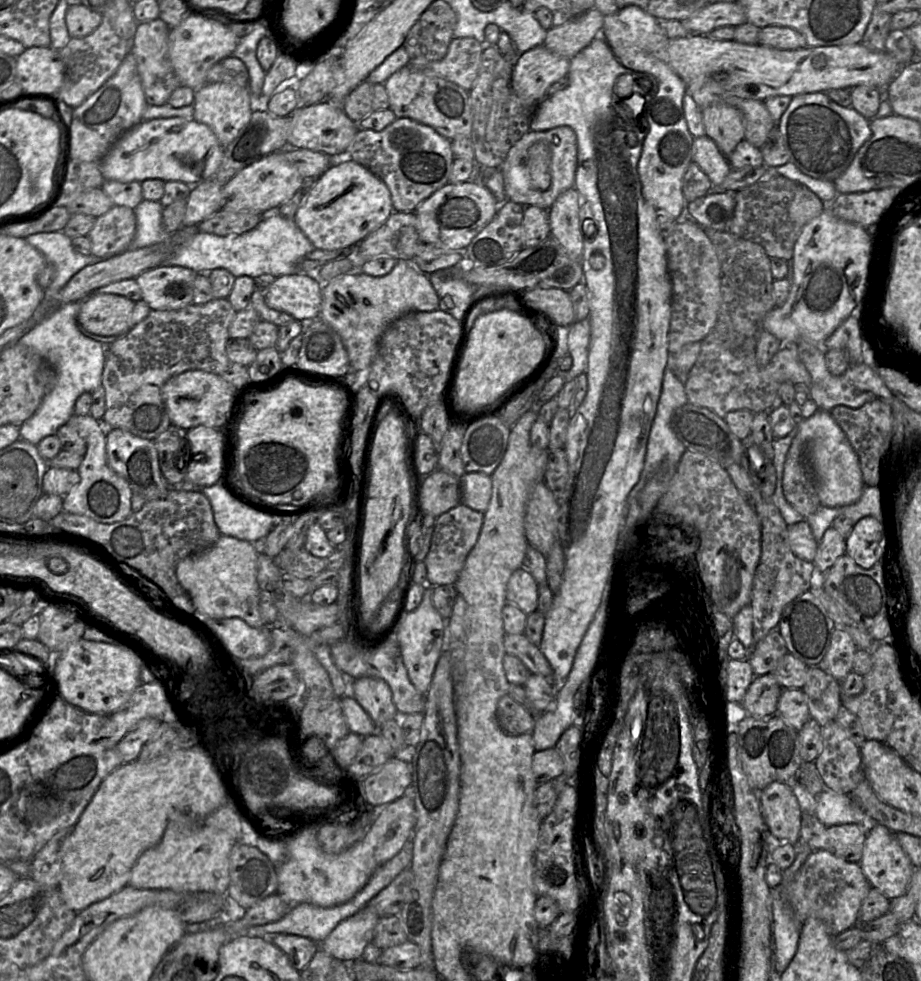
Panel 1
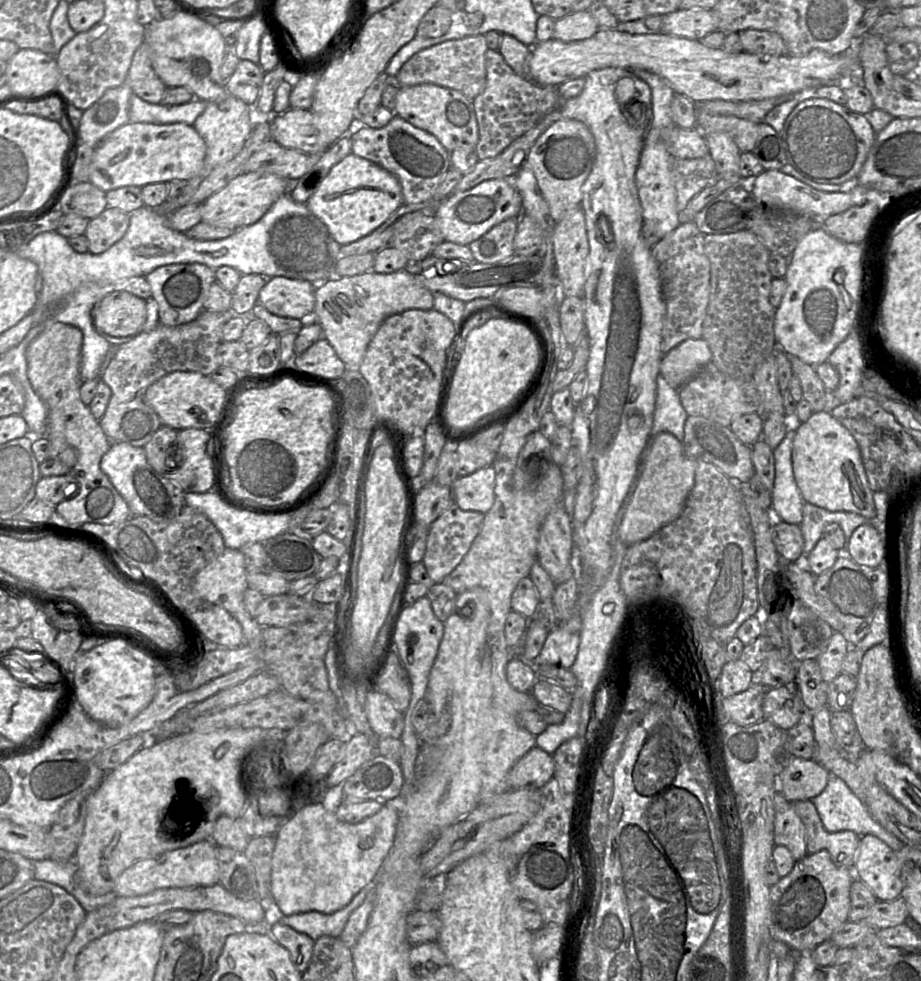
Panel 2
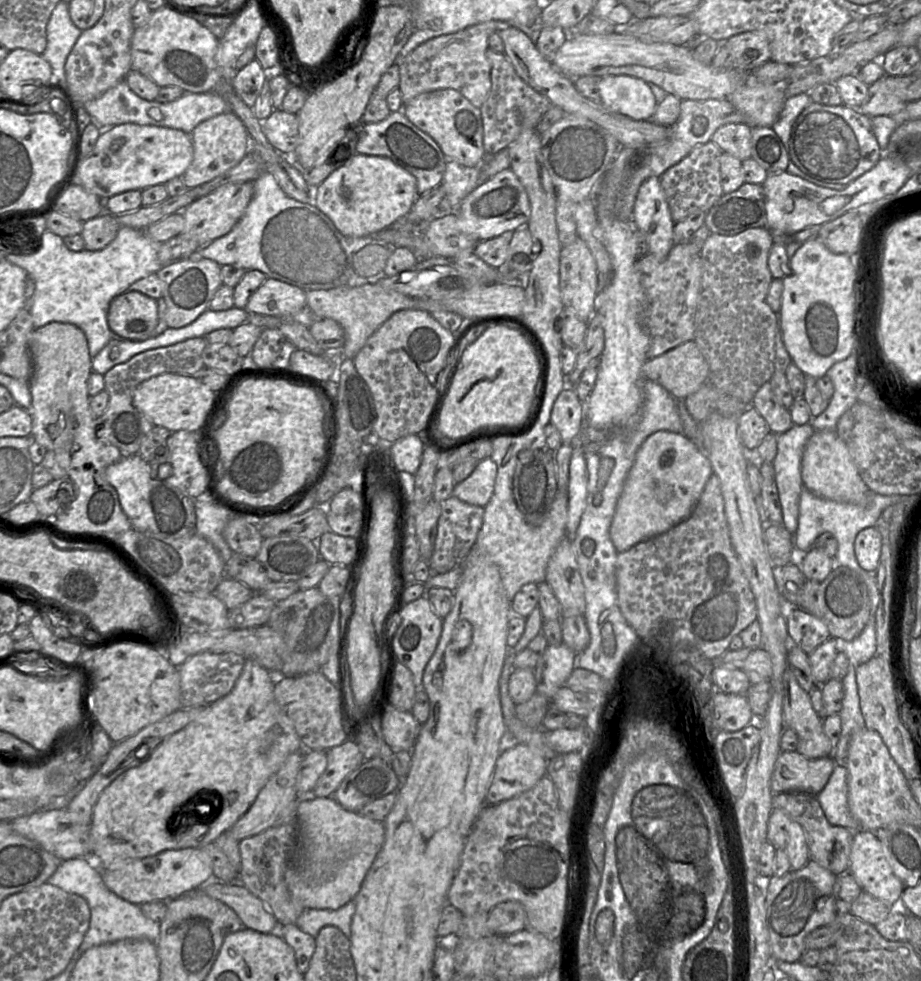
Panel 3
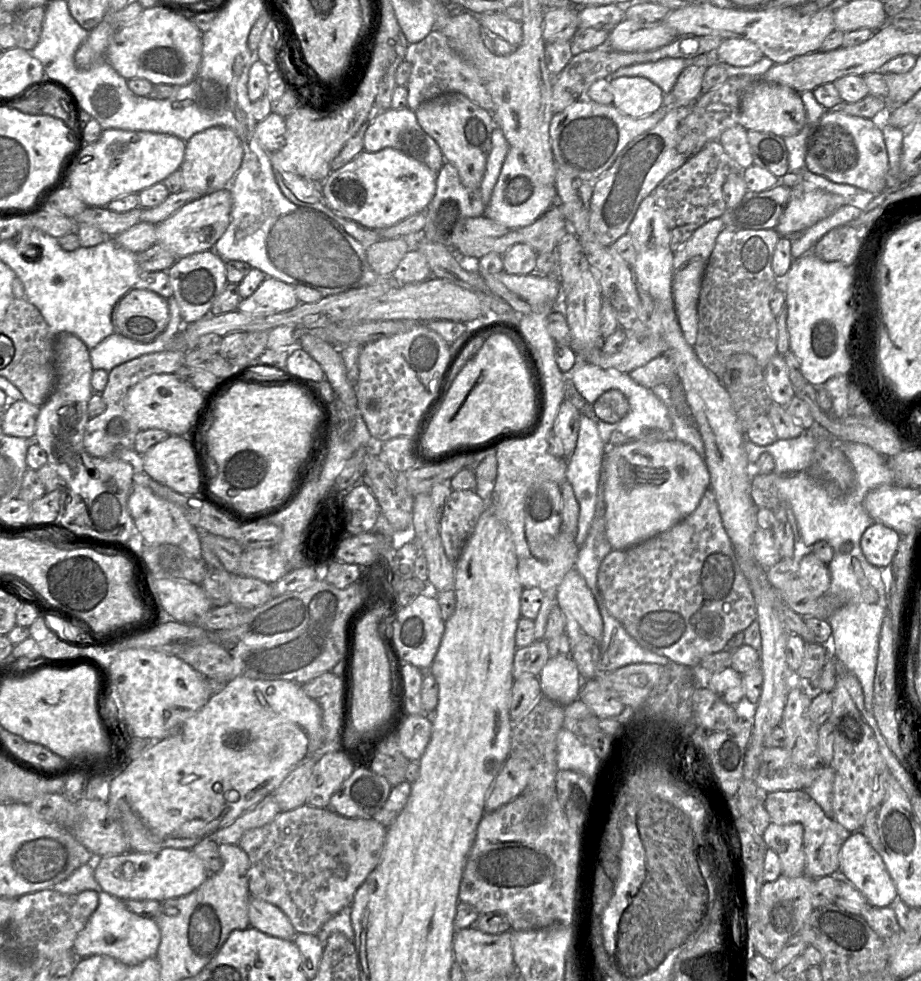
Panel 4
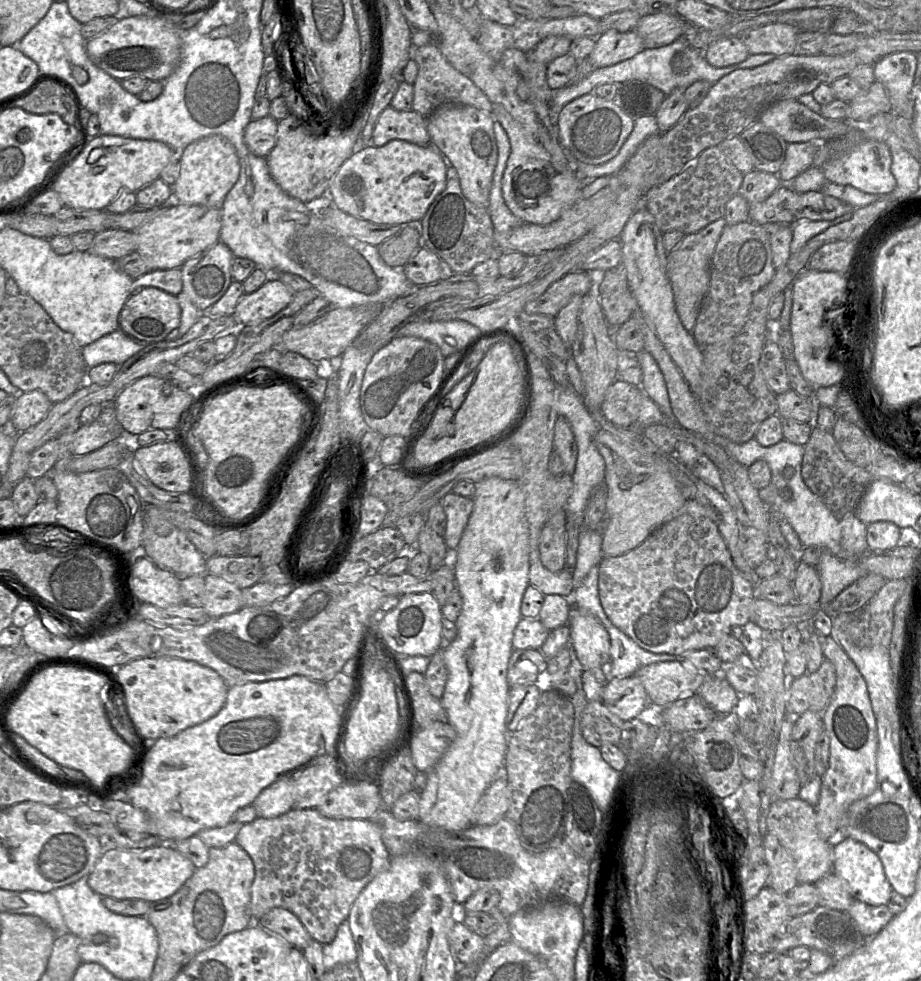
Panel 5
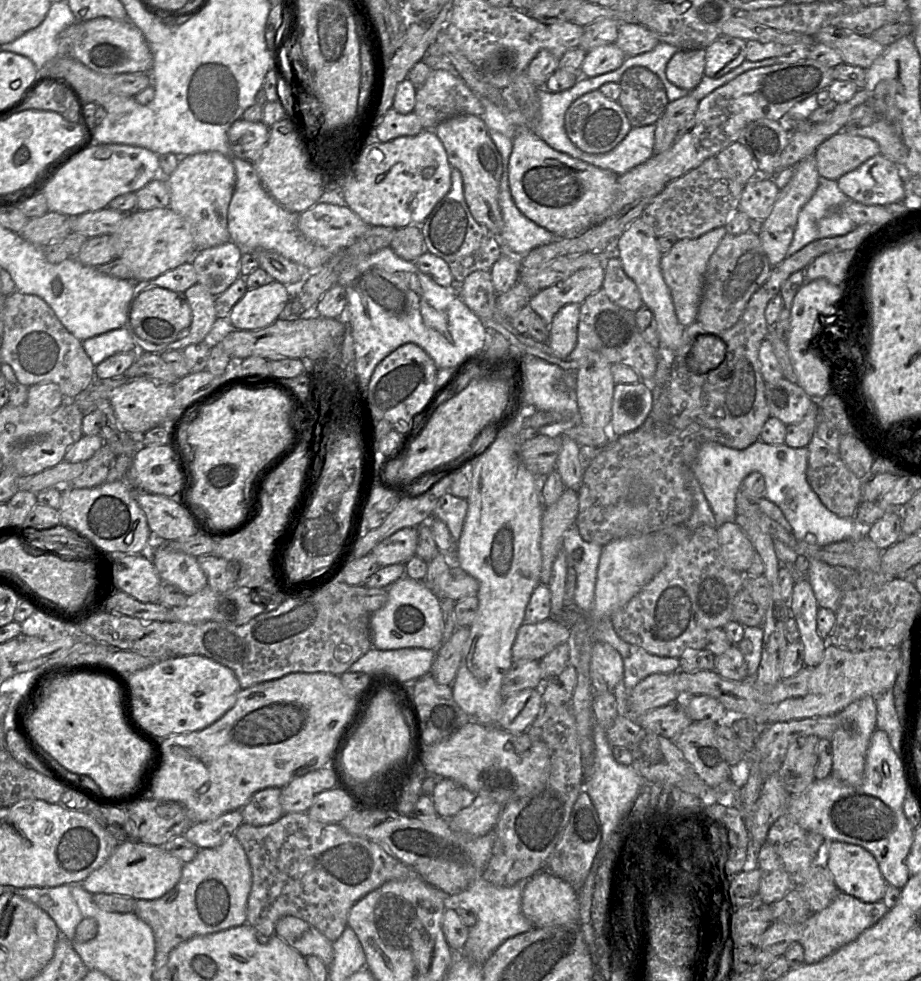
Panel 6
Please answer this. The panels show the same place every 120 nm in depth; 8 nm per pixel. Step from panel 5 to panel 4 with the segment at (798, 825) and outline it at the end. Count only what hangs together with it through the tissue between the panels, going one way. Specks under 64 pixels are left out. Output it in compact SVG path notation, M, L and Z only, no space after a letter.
M779 790L767 793L763 795L763 803L772 823L778 825L800 823L803 826L805 875L817 879L839 874L839 852L850 832L832 817L826 816L820 806L805 790Z

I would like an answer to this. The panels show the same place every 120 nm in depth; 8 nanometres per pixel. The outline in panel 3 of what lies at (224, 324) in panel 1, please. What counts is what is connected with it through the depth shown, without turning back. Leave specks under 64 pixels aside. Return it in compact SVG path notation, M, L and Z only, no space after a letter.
M205 337L189 338L166 347L146 350L128 361L112 367L103 375L109 403L104 413L95 418L97 438L106 444L117 447L122 456L138 454L142 439L152 430L154 425L133 405L133 393L136 387L151 377L164 373L194 375L205 367L202 353L207 345Z

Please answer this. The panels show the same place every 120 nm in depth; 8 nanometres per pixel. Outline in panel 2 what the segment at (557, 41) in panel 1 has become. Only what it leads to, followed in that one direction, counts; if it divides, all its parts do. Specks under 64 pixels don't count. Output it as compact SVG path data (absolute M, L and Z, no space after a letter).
M588 10L571 12L555 21L554 39L571 42L592 37L600 27Z

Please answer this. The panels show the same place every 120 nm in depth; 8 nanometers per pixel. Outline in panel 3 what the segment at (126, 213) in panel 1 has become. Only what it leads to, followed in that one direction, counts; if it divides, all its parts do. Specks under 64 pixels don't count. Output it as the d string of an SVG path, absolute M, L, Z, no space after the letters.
M107 211L85 221L81 232L85 249L97 251L105 248L115 239L120 227L117 217Z

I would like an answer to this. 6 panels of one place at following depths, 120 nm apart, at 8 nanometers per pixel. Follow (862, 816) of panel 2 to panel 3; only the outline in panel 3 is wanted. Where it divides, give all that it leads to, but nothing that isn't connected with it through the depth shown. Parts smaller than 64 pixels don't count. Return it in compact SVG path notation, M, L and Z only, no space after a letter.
M835 765L825 787L815 797L831 825L841 826L855 832L861 828L848 807L847 778L845 766Z

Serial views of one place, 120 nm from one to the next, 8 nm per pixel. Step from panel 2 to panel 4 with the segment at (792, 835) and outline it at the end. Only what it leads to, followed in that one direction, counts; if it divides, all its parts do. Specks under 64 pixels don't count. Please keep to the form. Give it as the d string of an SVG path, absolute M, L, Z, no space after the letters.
M770 823L763 833L768 849L774 850L781 862L783 876L796 878L804 874L803 826L800 823Z

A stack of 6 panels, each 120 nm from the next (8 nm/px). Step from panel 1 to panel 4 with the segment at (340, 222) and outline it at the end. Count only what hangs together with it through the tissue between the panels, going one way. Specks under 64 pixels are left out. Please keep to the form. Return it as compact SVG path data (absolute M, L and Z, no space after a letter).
M387 147L378 152L362 151L343 167L331 171L321 191L332 210L365 228L382 230L425 211L433 199L437 173L402 152Z

